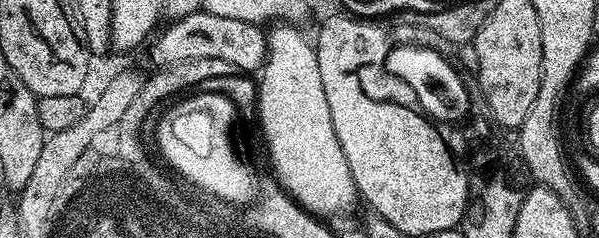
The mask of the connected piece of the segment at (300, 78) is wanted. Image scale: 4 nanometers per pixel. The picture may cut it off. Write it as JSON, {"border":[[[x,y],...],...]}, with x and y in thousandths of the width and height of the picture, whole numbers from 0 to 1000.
{"border":[[[481,92],[457,97],[447,122],[449,227],[432,319],[432,508],[449,601],[449,639],[456,651],[456,706],[469,752],[467,786],[504,874],[531,912],[549,916],[543,908],[586,887],[589,853],[598,853],[599,811],[579,697],[579,664],[566,613],[566,580],[559,580],[546,395],[539,395],[539,328],[533,328],[529,206],[518,155],[514,168],[503,130],[501,113]]]}

